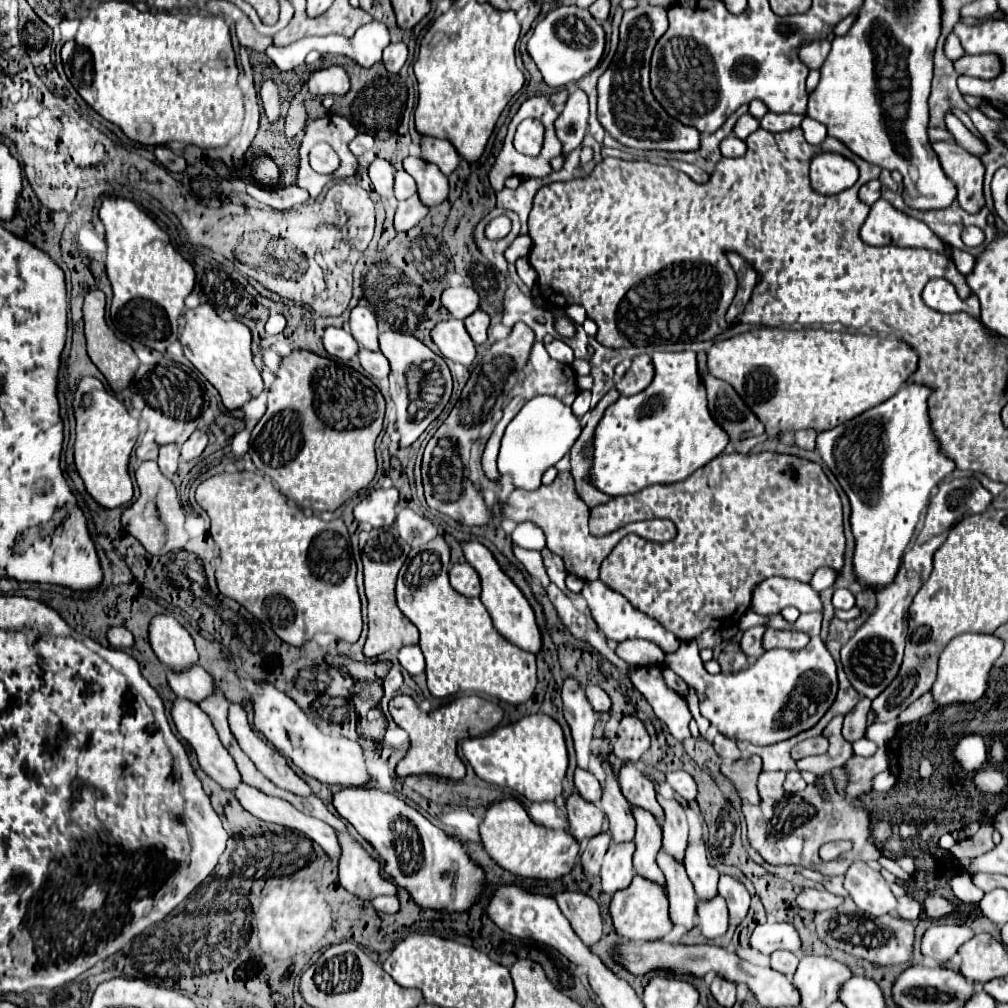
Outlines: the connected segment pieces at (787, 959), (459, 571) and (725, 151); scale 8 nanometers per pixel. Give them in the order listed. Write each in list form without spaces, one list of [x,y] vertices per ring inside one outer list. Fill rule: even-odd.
[[[775,951],[771,955],[769,965],[771,965],[771,969],[783,973],[785,977],[791,977],[795,973],[795,969],[797,969],[797,963],[799,963],[799,957],[795,953],[791,953],[791,951]]]
[[[463,563],[463,565],[453,565],[449,571],[449,579],[451,579],[451,587],[465,595],[465,597],[479,597],[481,593],[481,583],[479,583],[479,575],[477,571]]]
[[[729,135],[729,137],[724,138],[720,143],[720,151],[723,157],[743,157],[743,153],[745,153],[745,141],[735,139],[733,135]]]

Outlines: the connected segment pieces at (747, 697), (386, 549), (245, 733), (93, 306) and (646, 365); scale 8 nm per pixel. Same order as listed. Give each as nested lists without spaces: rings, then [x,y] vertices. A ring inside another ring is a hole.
[[[749,609],[739,623],[741,631],[747,631],[747,629],[757,627],[757,625],[764,625],[777,630],[803,631],[810,636],[809,645],[801,651],[771,649],[771,651],[765,651],[745,671],[739,671],[733,675],[723,675],[723,673],[711,675],[703,667],[696,640],[682,641],[677,653],[671,653],[665,657],[665,665],[671,667],[683,681],[687,681],[697,691],[701,715],[705,719],[709,719],[711,725],[719,733],[723,733],[735,741],[747,741],[753,745],[773,745],[773,743],[779,743],[783,739],[789,739],[789,737],[809,729],[811,725],[815,725],[821,719],[821,715],[829,709],[833,697],[836,697],[838,692],[837,667],[831,653],[827,651],[827,647],[821,639],[821,615],[819,613],[801,613],[795,623],[789,623],[783,619],[781,613],[763,617],[763,615],[753,613]],[[809,673],[819,673],[819,675],[827,677],[827,683],[829,683],[825,696],[827,698],[818,704],[819,706],[812,716],[799,717],[797,721],[785,725],[783,721],[779,721],[779,715],[785,711],[785,707],[791,699],[791,693],[799,687],[801,677],[809,675]]]
[[[369,529],[359,535],[359,549],[365,569],[365,595],[369,601],[369,635],[365,641],[365,657],[377,657],[391,649],[419,643],[419,631],[395,605],[395,579],[409,555],[409,545],[393,529]]]
[[[231,705],[229,707],[229,727],[231,733],[235,735],[239,747],[243,753],[255,763],[255,767],[277,787],[291,791],[301,797],[309,797],[313,791],[311,787],[295,775],[295,771],[287,765],[285,757],[267,741],[263,741],[249,725],[247,713],[243,711],[241,705]]]
[[[91,291],[87,293],[85,297],[85,303],[83,303],[83,321],[85,321],[85,337],[87,337],[87,351],[89,351],[89,357],[91,361],[97,365],[97,369],[103,373],[103,377],[107,379],[109,387],[115,391],[115,393],[121,393],[123,389],[129,387],[129,383],[133,381],[133,375],[139,367],[139,359],[137,355],[133,353],[131,345],[119,341],[115,337],[115,333],[107,327],[105,323],[105,295],[103,291]]]
[[[649,355],[635,356],[629,371],[615,383],[615,389],[621,395],[635,395],[641,393],[654,377],[654,366]]]

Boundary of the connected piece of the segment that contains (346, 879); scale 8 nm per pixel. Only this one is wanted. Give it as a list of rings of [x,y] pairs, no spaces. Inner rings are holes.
[[[339,833],[339,843],[341,843],[341,861],[339,861],[339,883],[353,893],[359,899],[373,901],[379,895],[397,895],[397,885],[391,883],[381,875],[381,865],[377,859],[373,859],[349,833]]]

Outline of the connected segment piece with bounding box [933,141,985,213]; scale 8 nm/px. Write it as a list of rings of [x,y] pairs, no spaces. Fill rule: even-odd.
[[[937,141],[933,143],[945,175],[957,185],[957,201],[967,213],[979,213],[985,207],[983,199],[983,163],[971,157],[957,143]]]

